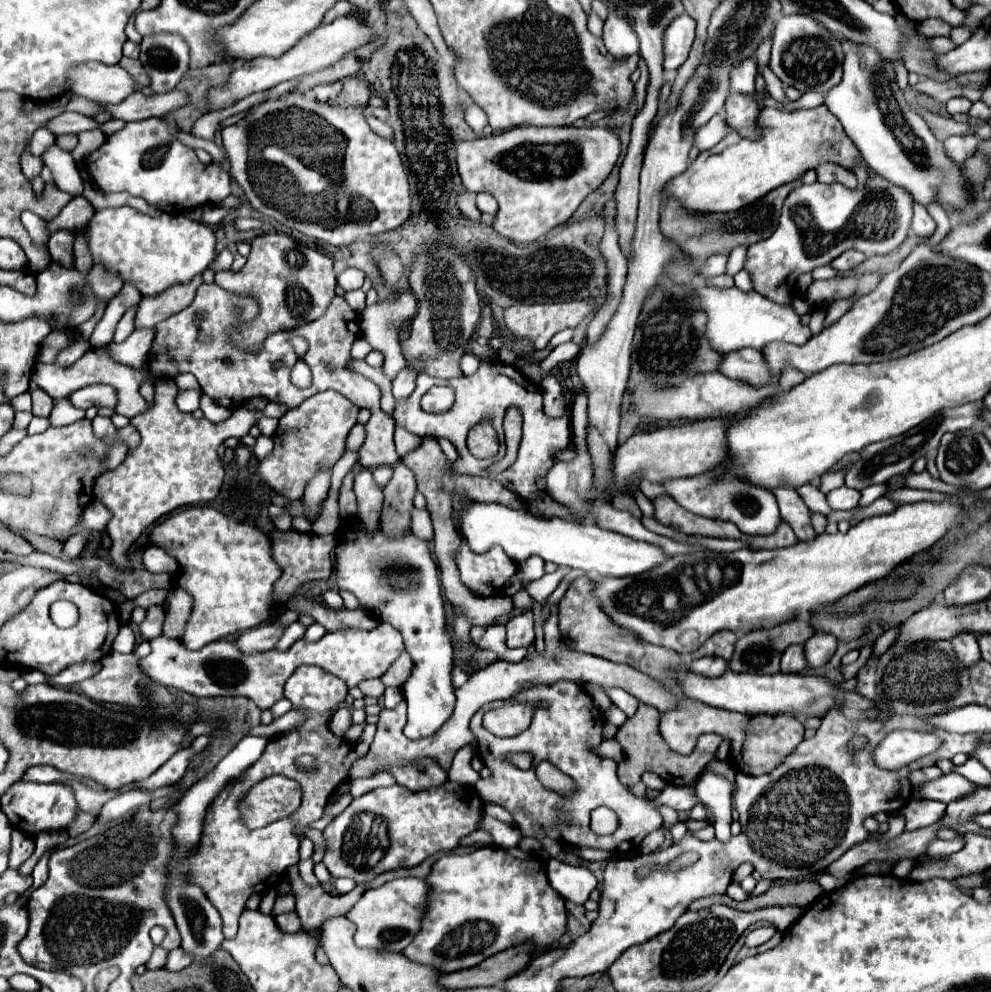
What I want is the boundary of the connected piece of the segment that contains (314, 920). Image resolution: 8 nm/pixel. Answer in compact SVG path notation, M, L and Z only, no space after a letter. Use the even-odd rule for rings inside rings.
M291 865L287 869L287 881L291 883L295 893L297 913L303 923L303 931L313 931L329 917L345 915L349 907L353 907L363 895L363 885L355 885L355 889L347 895L329 895L321 885L311 887L301 879L297 865Z

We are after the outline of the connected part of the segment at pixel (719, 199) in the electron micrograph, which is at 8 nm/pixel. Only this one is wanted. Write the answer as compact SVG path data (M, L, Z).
M819 105L815 109L801 109L801 111L783 111L783 109L771 109L765 107L761 111L759 123L763 127L763 139L759 141L747 141L739 133L731 131L727 137L723 137L713 149L699 153L695 163L687 167L685 173L681 173L677 179L665 187L665 195L677 195L689 211L713 211L713 213L725 213L725 211L737 211L761 197L765 197L769 191L799 181L809 169L817 169L823 163L835 163L849 171L853 171L857 165L863 163L863 157L859 149L853 145L853 141L845 135L841 121L827 111L825 105Z

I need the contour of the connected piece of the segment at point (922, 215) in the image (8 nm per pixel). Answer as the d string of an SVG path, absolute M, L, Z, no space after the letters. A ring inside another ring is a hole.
M913 203L913 219L911 219L911 231L919 237L929 237L935 231L935 221L927 213L927 209L921 203Z

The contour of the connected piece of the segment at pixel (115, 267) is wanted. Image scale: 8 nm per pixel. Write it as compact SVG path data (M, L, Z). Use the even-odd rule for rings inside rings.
M131 207L101 209L95 211L87 229L95 263L103 263L107 271L119 273L123 281L131 281L141 295L157 295L173 283L189 283L193 275L203 273L215 259L213 229L185 215L163 213L149 217Z

